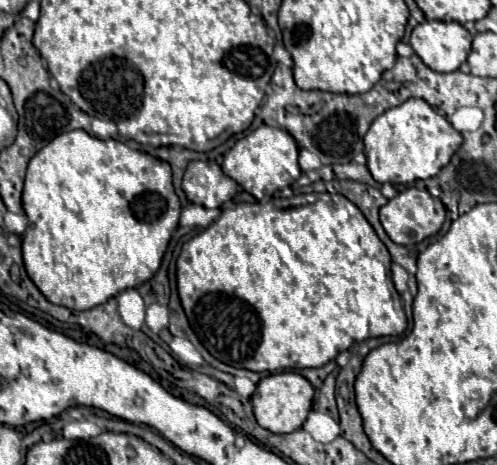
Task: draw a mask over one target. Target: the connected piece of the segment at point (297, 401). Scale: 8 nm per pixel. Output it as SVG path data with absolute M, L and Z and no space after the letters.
M296 372L270 374L258 382L256 392L252 394L252 406L258 424L274 434L290 434L296 428L302 428L308 412L312 410L312 400L314 400L312 384Z

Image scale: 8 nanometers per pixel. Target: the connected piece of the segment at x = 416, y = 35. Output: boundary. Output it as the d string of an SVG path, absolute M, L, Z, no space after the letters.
M426 20L412 30L410 46L434 72L454 72L466 62L472 36L458 22Z

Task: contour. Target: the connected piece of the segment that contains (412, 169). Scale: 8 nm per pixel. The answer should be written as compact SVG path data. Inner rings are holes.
M410 98L404 104L380 114L364 136L364 154L368 158L368 170L380 184L412 184L414 180L428 180L436 176L454 156L462 144L462 134L436 112L426 100Z

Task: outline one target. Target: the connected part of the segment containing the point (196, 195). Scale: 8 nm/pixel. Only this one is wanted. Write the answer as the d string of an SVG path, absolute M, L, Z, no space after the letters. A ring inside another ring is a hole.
M194 160L186 168L182 188L190 202L204 208L220 208L224 202L232 200L238 184L226 176L214 160Z

